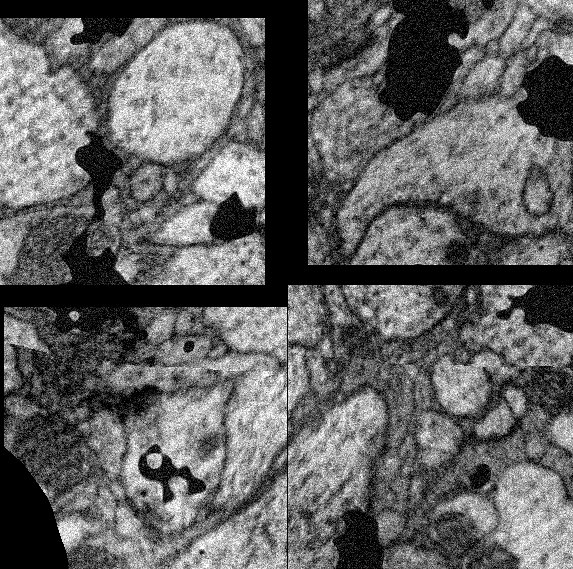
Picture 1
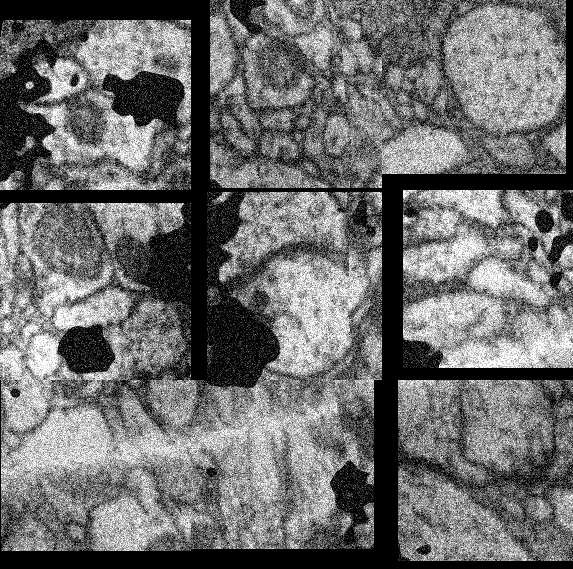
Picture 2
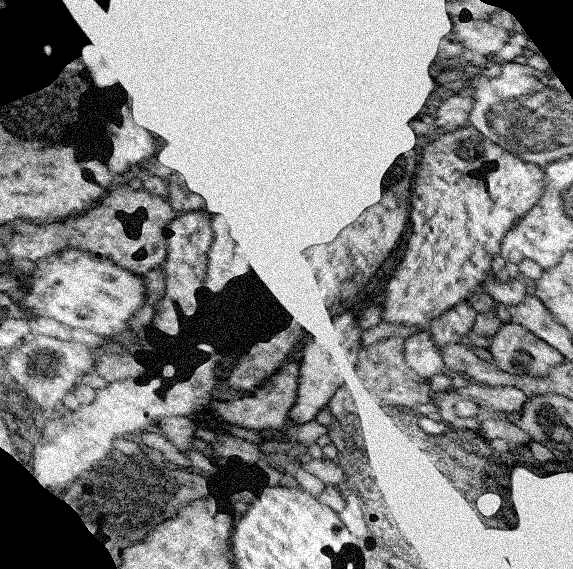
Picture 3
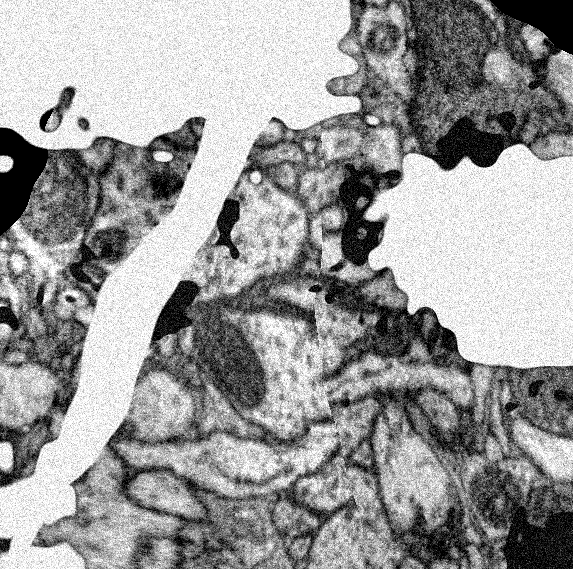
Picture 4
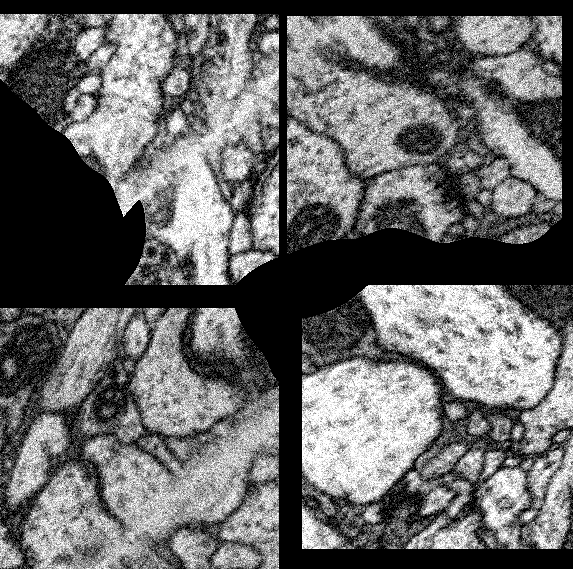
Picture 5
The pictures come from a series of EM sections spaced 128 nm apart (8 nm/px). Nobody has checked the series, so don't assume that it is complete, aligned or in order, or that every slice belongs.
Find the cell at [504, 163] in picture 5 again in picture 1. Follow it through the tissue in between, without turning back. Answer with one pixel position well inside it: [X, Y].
[558, 378]

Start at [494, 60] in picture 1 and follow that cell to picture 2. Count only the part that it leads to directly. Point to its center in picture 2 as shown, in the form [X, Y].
[275, 146]

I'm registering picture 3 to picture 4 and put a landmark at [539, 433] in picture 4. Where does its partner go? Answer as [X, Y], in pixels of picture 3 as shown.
[79, 450]

